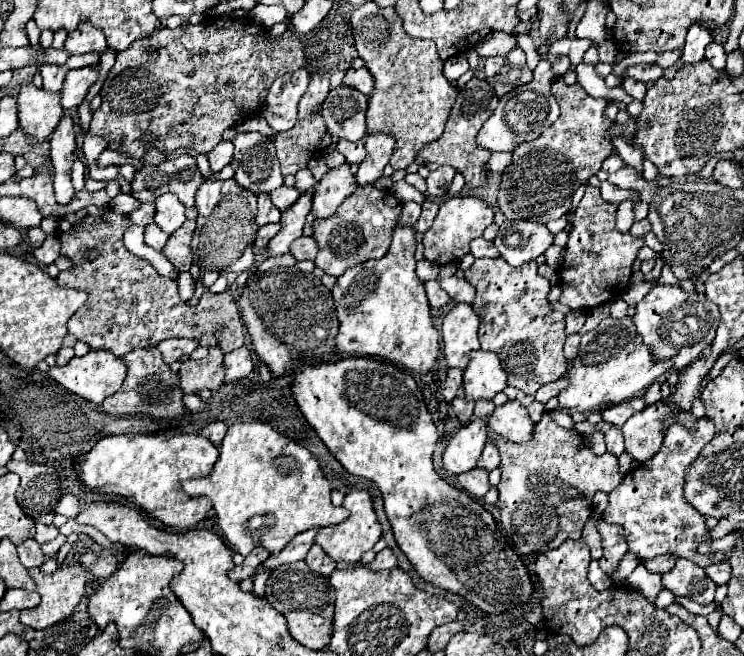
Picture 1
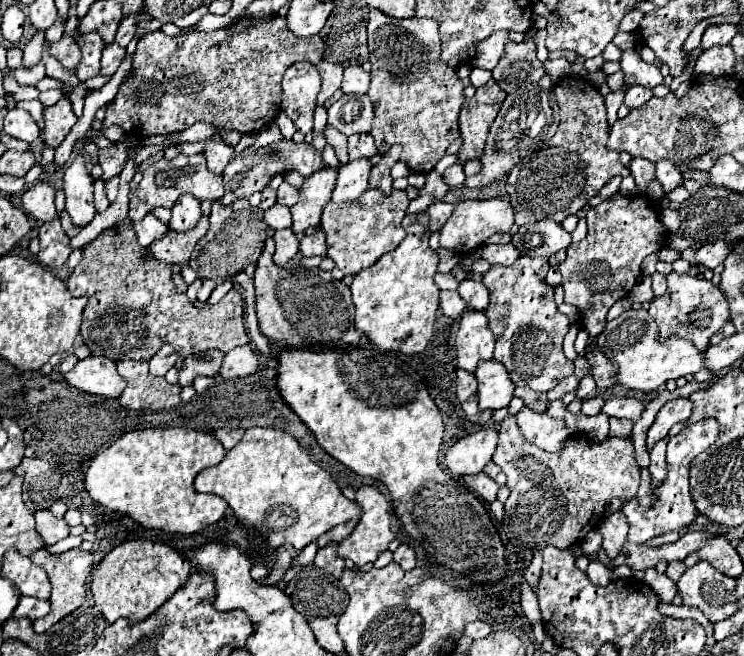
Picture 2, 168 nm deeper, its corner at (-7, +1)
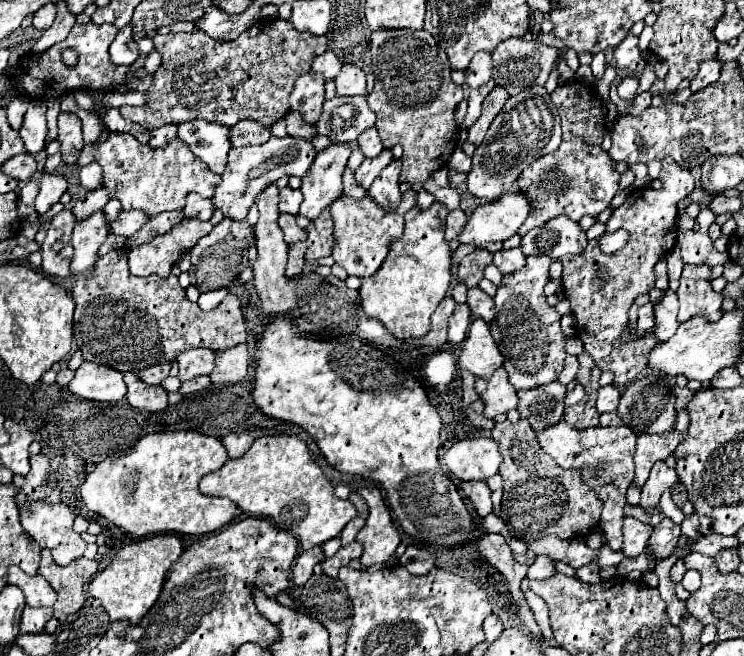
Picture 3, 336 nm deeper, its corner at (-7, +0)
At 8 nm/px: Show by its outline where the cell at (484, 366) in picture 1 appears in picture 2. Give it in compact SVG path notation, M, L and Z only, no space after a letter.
M487 359L487 361L479 363L475 377L479 383L479 389L477 389L479 409L495 411L495 409L509 405L515 385L499 361Z

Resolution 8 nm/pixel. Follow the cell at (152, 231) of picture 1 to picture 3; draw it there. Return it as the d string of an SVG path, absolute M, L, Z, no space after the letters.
M121 210L117 220L107 220L113 234L121 234L127 238L133 232L137 232L145 222L147 222L147 214L139 212L139 210Z

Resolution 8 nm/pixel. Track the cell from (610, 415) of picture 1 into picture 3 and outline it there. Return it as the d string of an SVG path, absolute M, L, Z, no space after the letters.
M609 384L609 386L603 386L599 388L599 398L597 398L597 410L603 414L603 412L615 412L617 410L617 404L619 404L619 390Z

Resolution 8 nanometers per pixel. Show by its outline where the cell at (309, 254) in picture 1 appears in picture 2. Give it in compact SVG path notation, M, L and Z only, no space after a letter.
M317 229L313 235L303 235L301 243L299 243L299 251L305 257L325 255L325 233L321 229Z

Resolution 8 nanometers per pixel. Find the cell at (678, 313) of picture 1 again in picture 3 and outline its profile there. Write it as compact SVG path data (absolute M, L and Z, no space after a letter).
M681 278L681 286L677 290L679 296L679 322L685 322L693 316L705 316L711 322L721 318L721 300L723 294L715 292L711 282Z

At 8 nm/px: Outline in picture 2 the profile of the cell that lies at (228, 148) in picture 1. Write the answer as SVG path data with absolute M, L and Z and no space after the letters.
M219 141L219 143L209 143L209 145L205 147L203 155L205 155L205 159L207 159L209 171L221 175L221 173L225 171L227 163L231 161L231 157L235 155L235 151L233 151L231 145L225 145L223 141Z

